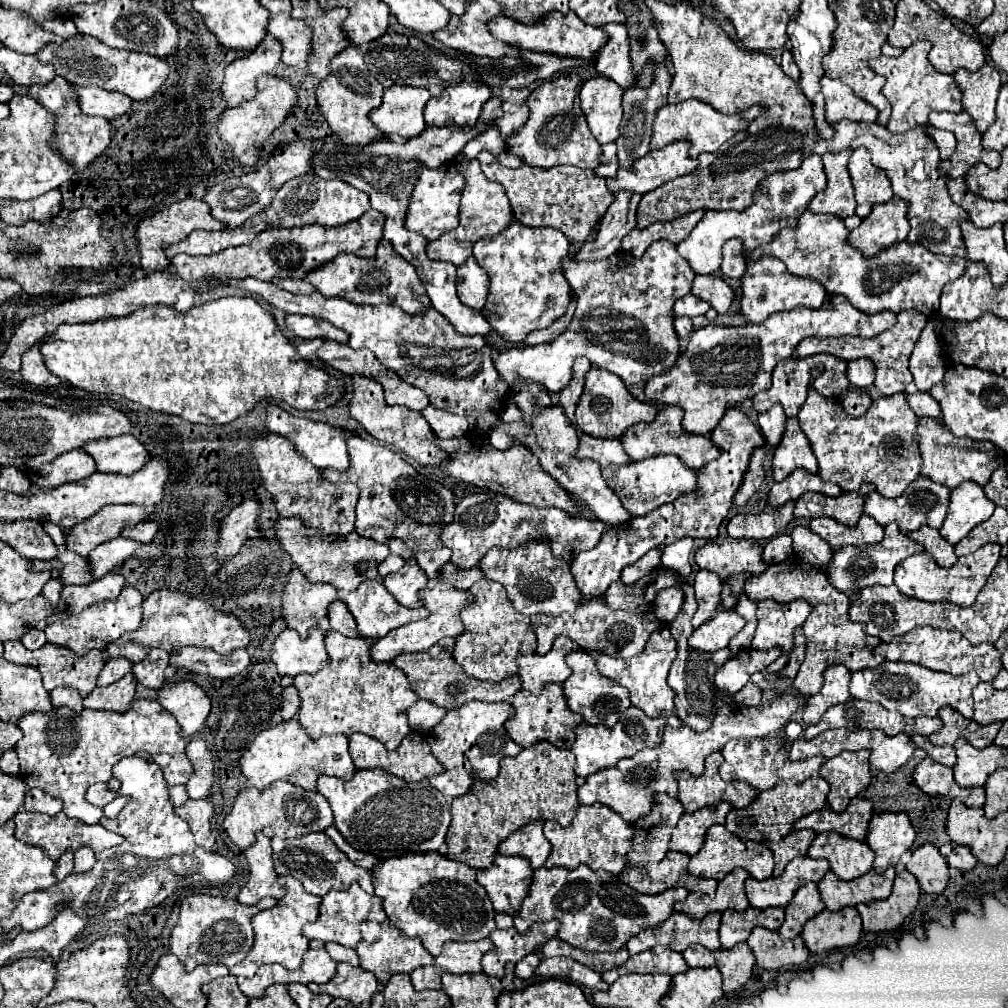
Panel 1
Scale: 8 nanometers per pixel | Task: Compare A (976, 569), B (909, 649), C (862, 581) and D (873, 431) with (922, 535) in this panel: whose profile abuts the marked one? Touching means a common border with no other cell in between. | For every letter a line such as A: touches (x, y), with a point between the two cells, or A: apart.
A: touches (937, 563)
B: apart
C: touches (916, 541)
D: apart

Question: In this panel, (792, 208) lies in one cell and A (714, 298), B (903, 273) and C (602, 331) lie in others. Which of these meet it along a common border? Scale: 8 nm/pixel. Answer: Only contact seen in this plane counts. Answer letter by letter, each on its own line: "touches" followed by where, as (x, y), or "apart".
A: touches (705, 273)
B: touches (779, 231)
C: touches (685, 259)

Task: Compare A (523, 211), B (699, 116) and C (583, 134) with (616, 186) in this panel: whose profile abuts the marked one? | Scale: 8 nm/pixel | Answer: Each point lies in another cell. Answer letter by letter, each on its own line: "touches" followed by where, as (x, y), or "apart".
A: touches (608, 188)
B: touches (677, 141)
C: apart

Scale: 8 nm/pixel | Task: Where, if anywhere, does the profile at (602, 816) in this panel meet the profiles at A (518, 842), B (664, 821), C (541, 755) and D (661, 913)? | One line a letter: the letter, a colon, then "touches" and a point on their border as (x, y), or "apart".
A: touches (548, 841)
B: touches (632, 844)
C: touches (560, 823)
D: touches (579, 865)

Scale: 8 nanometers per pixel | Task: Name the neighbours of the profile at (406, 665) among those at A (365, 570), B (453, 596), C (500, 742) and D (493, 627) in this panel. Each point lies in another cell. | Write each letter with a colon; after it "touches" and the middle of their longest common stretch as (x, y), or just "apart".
A: apart
B: touches (421, 652)
C: touches (477, 700)
D: touches (472, 675)

